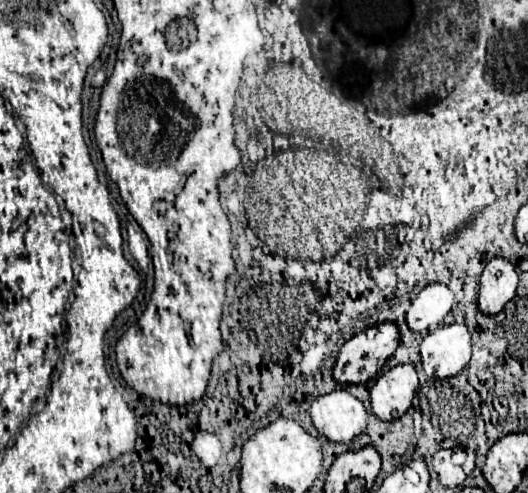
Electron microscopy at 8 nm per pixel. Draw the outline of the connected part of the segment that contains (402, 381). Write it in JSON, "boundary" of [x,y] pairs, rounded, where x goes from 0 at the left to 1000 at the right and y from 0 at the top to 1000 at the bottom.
{"boundary":[[[754,738],[754,742],[739,746],[735,755],[727,755],[712,771],[712,779],[701,791],[701,811],[705,811],[708,844],[727,852],[727,856],[739,856],[742,848],[758,848],[780,824],[788,787],[792,787],[792,763],[788,763],[788,751],[784,751],[780,738]]]}

